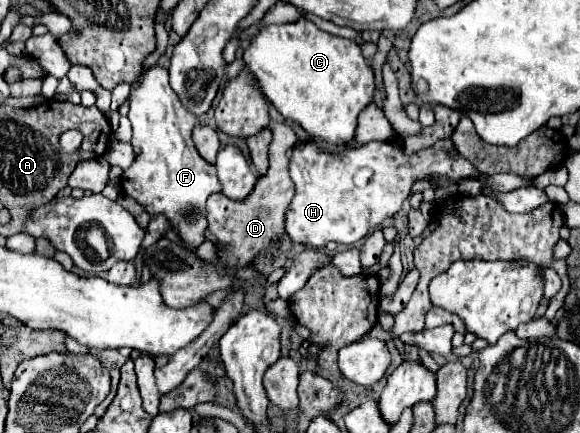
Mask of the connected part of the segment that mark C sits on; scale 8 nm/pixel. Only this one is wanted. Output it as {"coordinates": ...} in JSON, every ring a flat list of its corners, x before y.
{"coordinates":[[303,17,297,23,261,27,243,59,275,109,331,147,347,147,355,137,359,113,375,103,375,73,359,45,325,33]]}

